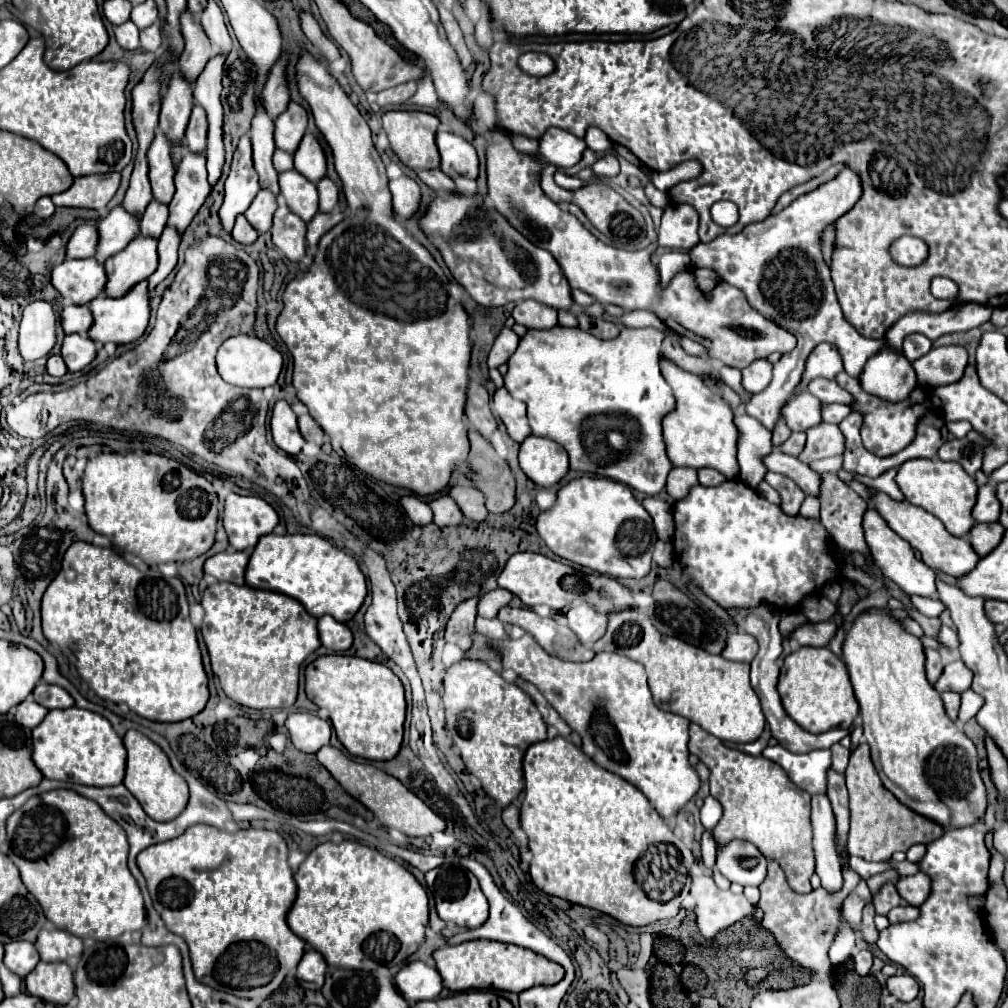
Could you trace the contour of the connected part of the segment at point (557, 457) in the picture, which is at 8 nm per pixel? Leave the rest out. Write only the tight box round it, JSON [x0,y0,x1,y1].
[520,436,568,486]

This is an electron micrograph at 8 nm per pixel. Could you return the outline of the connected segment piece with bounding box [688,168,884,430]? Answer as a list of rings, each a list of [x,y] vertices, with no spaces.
[[[844,168],[834,180],[818,186],[810,194],[800,196],[788,208],[784,208],[780,214],[772,214],[772,216],[768,216],[762,222],[750,224],[742,232],[738,232],[734,236],[722,234],[722,236],[714,238],[712,242],[706,242],[706,244],[700,242],[696,248],[692,248],[688,252],[690,254],[690,260],[692,260],[692,266],[696,266],[696,268],[710,268],[710,270],[718,272],[724,282],[728,282],[728,284],[736,286],[738,290],[742,290],[746,294],[748,302],[764,318],[776,322],[778,326],[786,328],[788,332],[792,332],[798,338],[796,348],[792,352],[782,354],[782,358],[774,364],[772,382],[762,392],[750,396],[750,400],[746,402],[748,414],[752,418],[756,418],[760,424],[764,424],[768,430],[774,430],[776,428],[776,424],[780,420],[780,408],[786,404],[786,400],[790,400],[790,396],[796,394],[798,384],[802,380],[804,366],[806,366],[806,358],[810,356],[810,352],[814,350],[816,344],[820,344],[820,342],[832,342],[832,344],[836,344],[838,346],[838,352],[840,352],[840,356],[844,360],[844,370],[850,376],[854,376],[854,378],[860,376],[866,360],[884,346],[882,340],[870,340],[870,338],[860,336],[842,318],[842,308],[840,308],[840,304],[836,300],[834,284],[832,284],[832,278],[830,278],[830,268],[828,268],[828,264],[822,258],[822,232],[828,226],[832,226],[842,214],[846,214],[858,202],[860,196],[862,196],[862,184],[860,184],[858,174],[850,172],[850,168]]]

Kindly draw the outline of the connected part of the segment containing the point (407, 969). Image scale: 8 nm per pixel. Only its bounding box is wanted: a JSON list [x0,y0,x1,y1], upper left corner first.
[394,962,442,1002]

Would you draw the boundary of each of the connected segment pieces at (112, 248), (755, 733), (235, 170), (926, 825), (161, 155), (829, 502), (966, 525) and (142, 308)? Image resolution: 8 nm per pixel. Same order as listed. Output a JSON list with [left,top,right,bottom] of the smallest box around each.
[[96,204,140,264],[594,610,766,742],[220,136,260,230],[844,742,944,862],[148,130,174,204],[820,472,870,558],[896,458,978,536],[90,280,150,344]]

